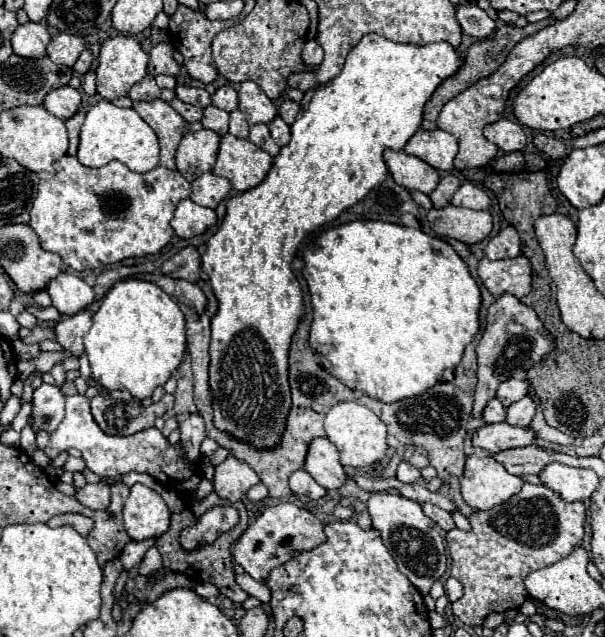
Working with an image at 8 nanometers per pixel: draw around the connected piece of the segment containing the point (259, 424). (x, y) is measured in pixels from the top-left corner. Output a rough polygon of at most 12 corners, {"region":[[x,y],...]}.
{"region":[[365,35],[203,271],[213,425],[281,443],[291,271],[387,177],[457,51]]}

